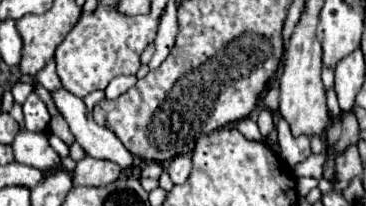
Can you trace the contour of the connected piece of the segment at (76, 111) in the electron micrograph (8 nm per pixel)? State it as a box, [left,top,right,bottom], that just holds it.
[51,88,133,168]

